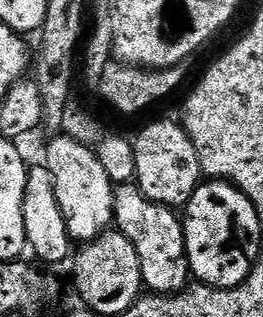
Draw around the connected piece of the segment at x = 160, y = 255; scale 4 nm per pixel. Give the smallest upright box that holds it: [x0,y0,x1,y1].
[114,183,189,294]

